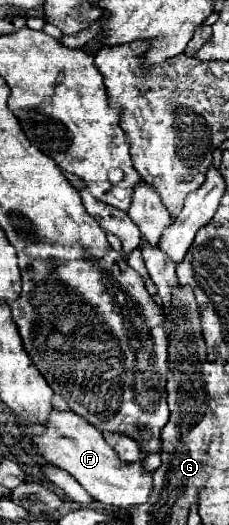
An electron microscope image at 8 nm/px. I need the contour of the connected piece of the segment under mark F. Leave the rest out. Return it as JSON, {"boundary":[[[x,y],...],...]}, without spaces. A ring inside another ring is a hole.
{"boundary":[[[52,409],[46,431],[42,435],[26,433],[26,437],[36,447],[40,457],[44,457],[50,465],[70,473],[90,493],[94,501],[130,509],[134,505],[142,505],[142,501],[146,501],[152,491],[152,473],[146,473],[142,469],[142,463],[122,463],[114,449],[110,449],[110,445],[104,441],[102,433],[84,417],[72,411]]]}

